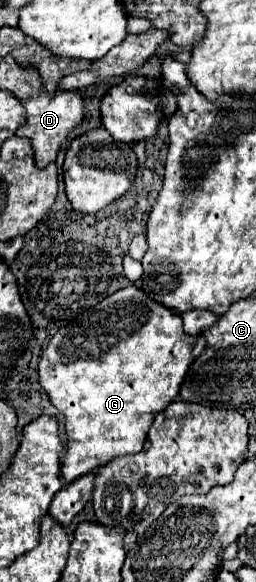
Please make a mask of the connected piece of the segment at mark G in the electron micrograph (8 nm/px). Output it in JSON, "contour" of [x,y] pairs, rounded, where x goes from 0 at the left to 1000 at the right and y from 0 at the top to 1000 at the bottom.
{"contour":[[[523,488],[422,509],[391,529],[344,533],[344,550],[289,553],[281,577],[273,564],[281,560],[258,560],[250,574],[227,570],[195,584],[148,636],[156,663],[188,674],[203,694],[258,718],[266,777],[250,784],[234,818],[266,828],[422,797],[438,787],[547,777],[602,715],[695,684],[703,656],[719,656],[734,629],[750,629],[797,601],[797,581],[781,581],[781,574],[719,574],[703,540],[594,519],[594,512],[578,512],[578,505]]]}

